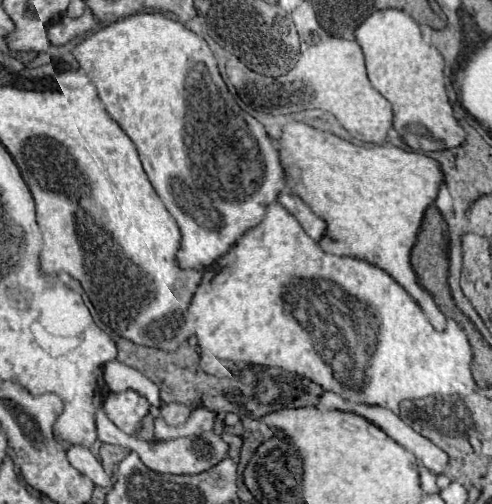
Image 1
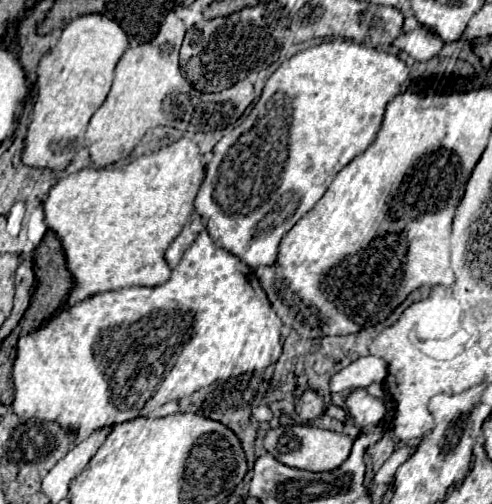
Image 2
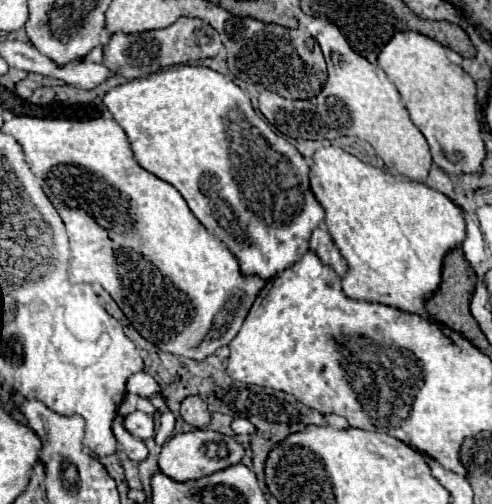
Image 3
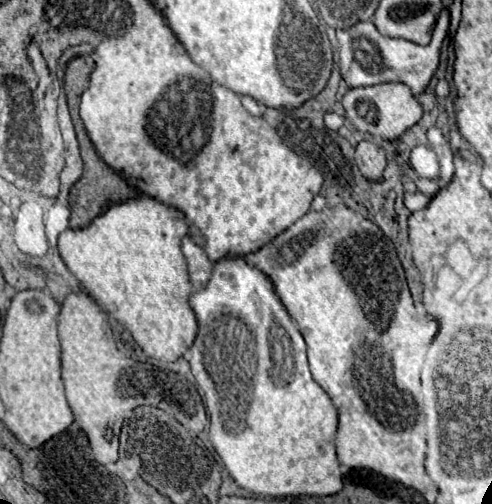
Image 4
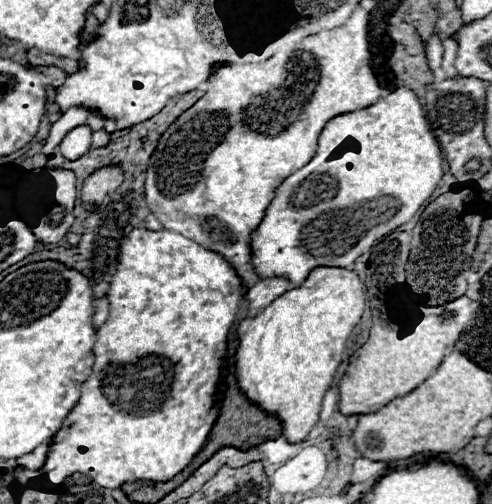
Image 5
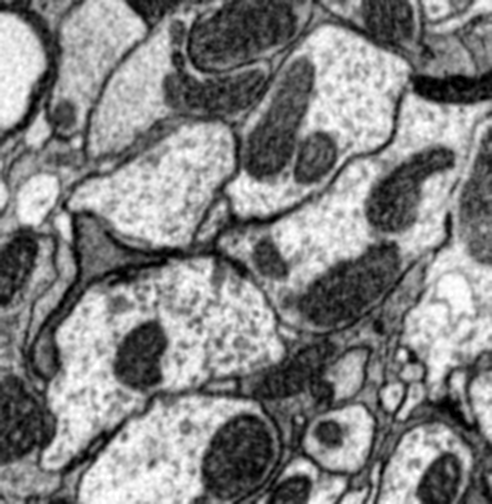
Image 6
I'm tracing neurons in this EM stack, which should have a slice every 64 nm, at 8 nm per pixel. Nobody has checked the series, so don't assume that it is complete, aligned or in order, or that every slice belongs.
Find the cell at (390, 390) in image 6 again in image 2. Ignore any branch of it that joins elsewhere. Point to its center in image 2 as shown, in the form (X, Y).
(364, 410)

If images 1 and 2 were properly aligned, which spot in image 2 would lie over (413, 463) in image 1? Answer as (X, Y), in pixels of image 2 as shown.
(77, 485)

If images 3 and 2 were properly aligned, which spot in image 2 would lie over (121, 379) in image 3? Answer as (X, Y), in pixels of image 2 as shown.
(395, 365)

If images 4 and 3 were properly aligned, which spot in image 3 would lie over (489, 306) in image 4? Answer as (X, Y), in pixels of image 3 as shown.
(31, 305)

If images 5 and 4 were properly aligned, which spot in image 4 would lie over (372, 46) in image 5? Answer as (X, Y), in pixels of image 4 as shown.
(390, 480)

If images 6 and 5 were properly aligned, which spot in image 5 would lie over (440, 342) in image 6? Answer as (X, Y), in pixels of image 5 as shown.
(121, 80)

